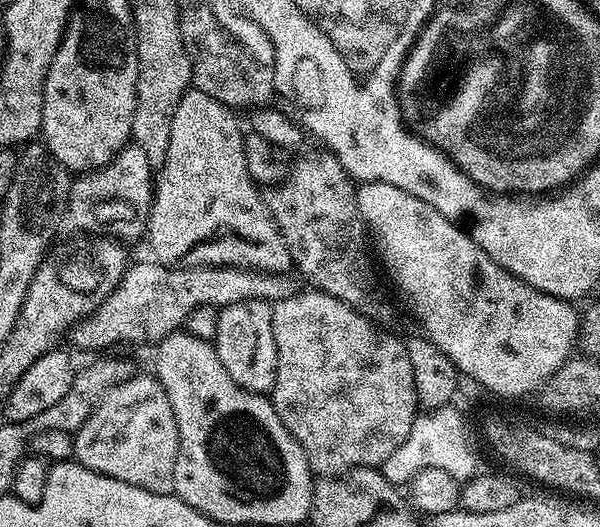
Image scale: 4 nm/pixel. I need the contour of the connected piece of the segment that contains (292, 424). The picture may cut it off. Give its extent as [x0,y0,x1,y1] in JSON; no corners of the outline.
[271,291,419,477]

